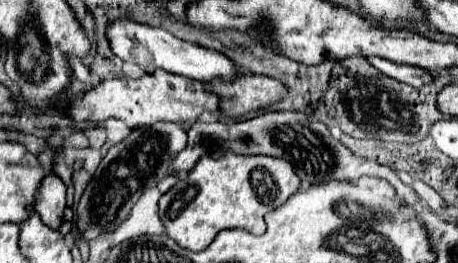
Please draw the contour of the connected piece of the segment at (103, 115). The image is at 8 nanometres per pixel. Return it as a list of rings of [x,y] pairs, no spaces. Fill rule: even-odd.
[[[155,70],[137,80],[133,78],[113,78],[103,80],[97,88],[85,92],[73,102],[71,116],[75,120],[95,120],[103,122],[107,118],[121,118],[129,128],[151,126],[153,122],[189,122],[195,124],[203,112],[219,112],[219,96],[209,92],[199,80],[185,78],[181,74],[171,74],[165,70]]]

